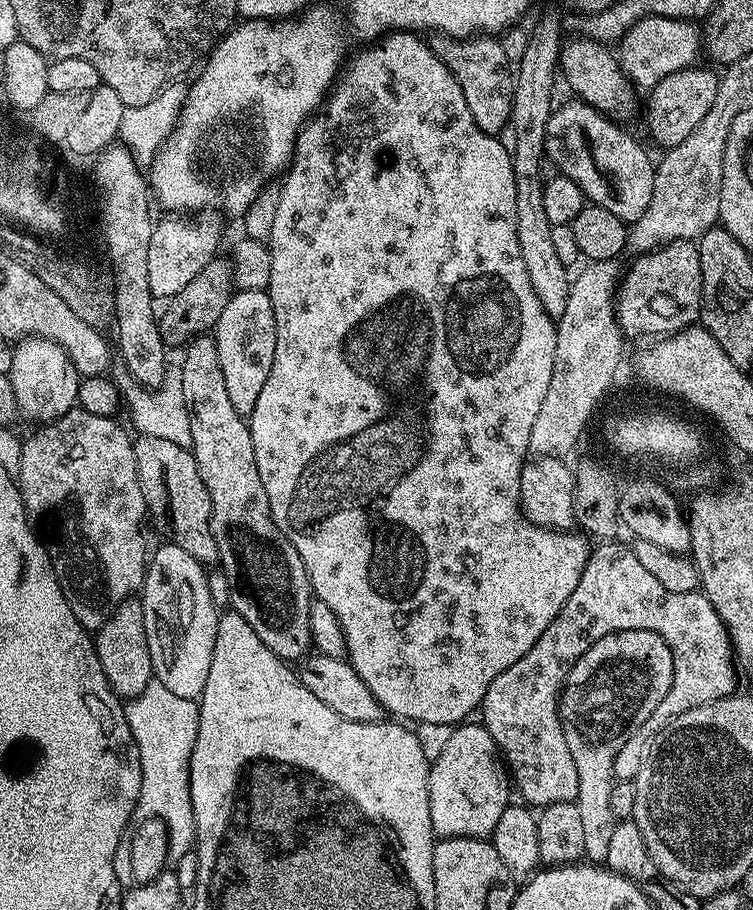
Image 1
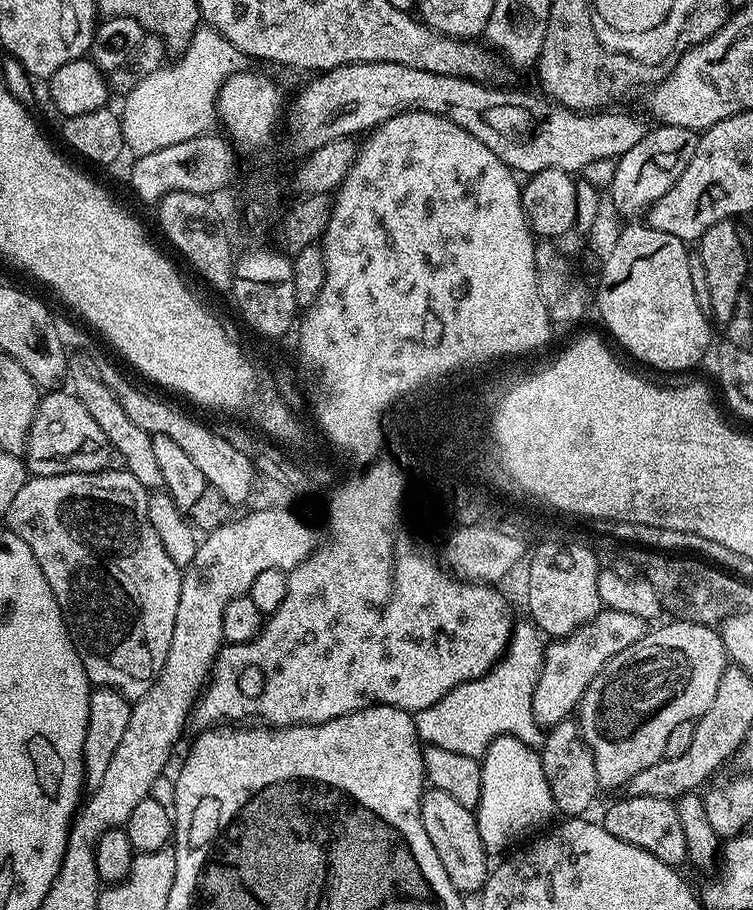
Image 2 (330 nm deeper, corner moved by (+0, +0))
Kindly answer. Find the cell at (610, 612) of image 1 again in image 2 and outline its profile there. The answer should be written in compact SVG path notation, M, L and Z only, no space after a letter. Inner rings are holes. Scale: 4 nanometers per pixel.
M604 608L594 619L583 624L568 636L553 639L545 647L544 661L540 677L534 688L534 718L545 729L549 729L569 719L579 709L580 699L590 686L590 682L606 666L614 654L626 650L626 646L634 646L650 631L649 621L625 614L622 610Z

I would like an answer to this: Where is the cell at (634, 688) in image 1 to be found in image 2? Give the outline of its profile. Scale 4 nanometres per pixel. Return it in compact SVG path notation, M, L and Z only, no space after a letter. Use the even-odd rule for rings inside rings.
M676 620L671 623L664 624L661 628L653 627L647 636L643 636L638 642L634 642L634 646L626 646L626 650L614 654L614 658L610 658L606 662L606 666L602 666L602 670L590 682L590 686L586 686L586 690L582 694L578 709L578 723L580 733L584 735L586 746L594 758L594 770L598 774L601 789L623 789L630 782L630 778L634 778L634 774L646 770L646 766L654 766L659 760L665 759L666 740L673 733L674 726L681 725L682 722L687 720L697 721L702 714L706 714L710 710L710 706L714 702L714 694L718 694L718 684L722 682L725 670L730 667L728 652L724 649L722 638L715 627L695 624L692 620Z

